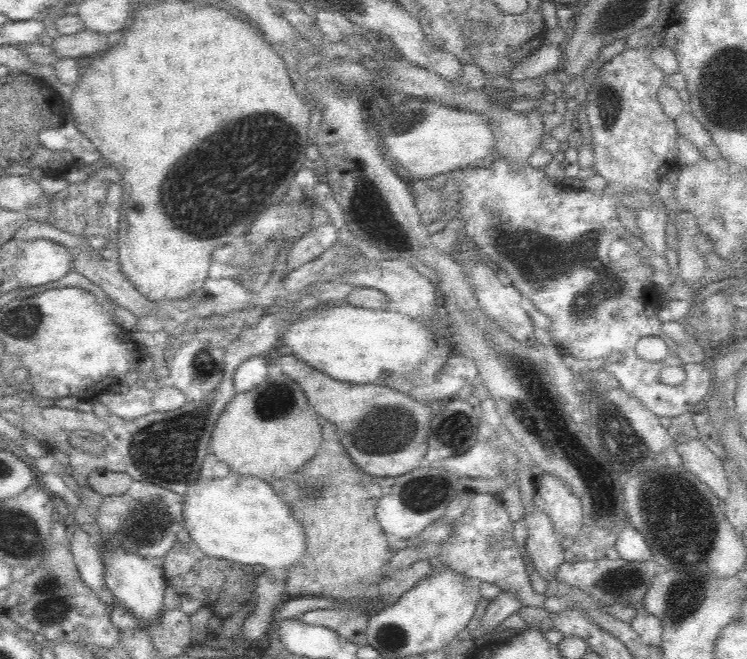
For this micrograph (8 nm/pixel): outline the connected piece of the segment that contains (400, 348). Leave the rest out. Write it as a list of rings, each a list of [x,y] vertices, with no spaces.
[[[356,287],[348,293],[345,300],[352,306],[350,304],[348,306],[326,306],[324,304],[307,312],[299,312],[297,318],[281,334],[279,344],[288,345],[296,358],[326,373],[330,378],[352,382],[352,384],[366,384],[366,382],[376,382],[376,380],[385,384],[392,373],[403,375],[422,362],[424,354],[428,352],[432,344],[432,332],[437,330],[436,326],[424,326],[420,322],[406,320],[396,312],[394,314],[384,312],[382,306],[387,306],[387,296],[375,288]]]

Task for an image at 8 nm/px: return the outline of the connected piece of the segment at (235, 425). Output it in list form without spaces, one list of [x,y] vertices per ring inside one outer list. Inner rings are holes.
[[[269,361],[267,375],[258,386],[242,394],[234,394],[225,404],[211,435],[212,452],[233,472],[264,478],[270,482],[272,478],[282,478],[288,472],[294,472],[302,462],[308,462],[316,454],[322,442],[320,421],[320,416],[310,407],[300,385],[284,374],[280,365]]]

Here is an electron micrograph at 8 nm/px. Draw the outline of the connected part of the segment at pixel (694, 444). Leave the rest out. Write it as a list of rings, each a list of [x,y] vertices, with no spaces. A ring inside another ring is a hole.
[[[704,435],[684,443],[677,443],[682,467],[704,482],[720,500],[728,496],[728,479],[723,462],[706,446]]]

